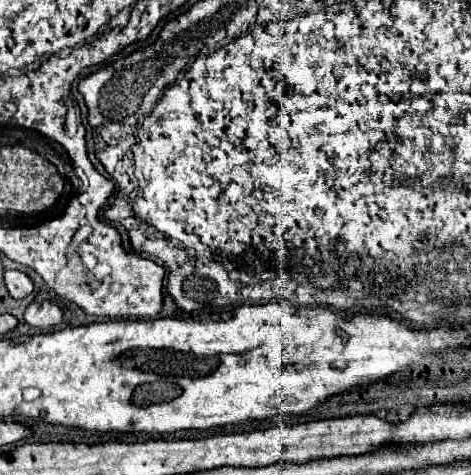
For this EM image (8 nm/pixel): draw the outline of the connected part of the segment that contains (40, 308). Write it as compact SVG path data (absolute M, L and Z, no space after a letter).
M41 301L41 303L31 303L25 311L25 321L31 327L37 327L41 331L49 331L55 325L59 325L63 319L63 311L59 309L59 305L51 303L51 301Z

